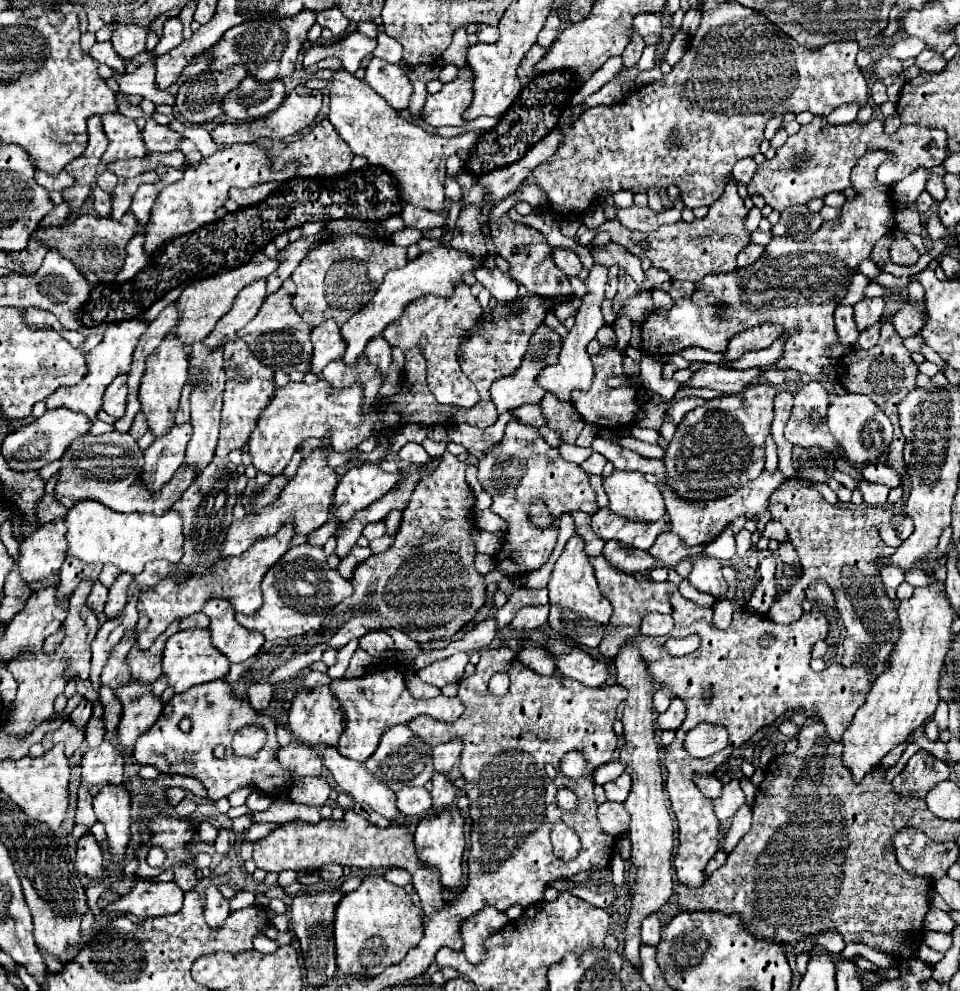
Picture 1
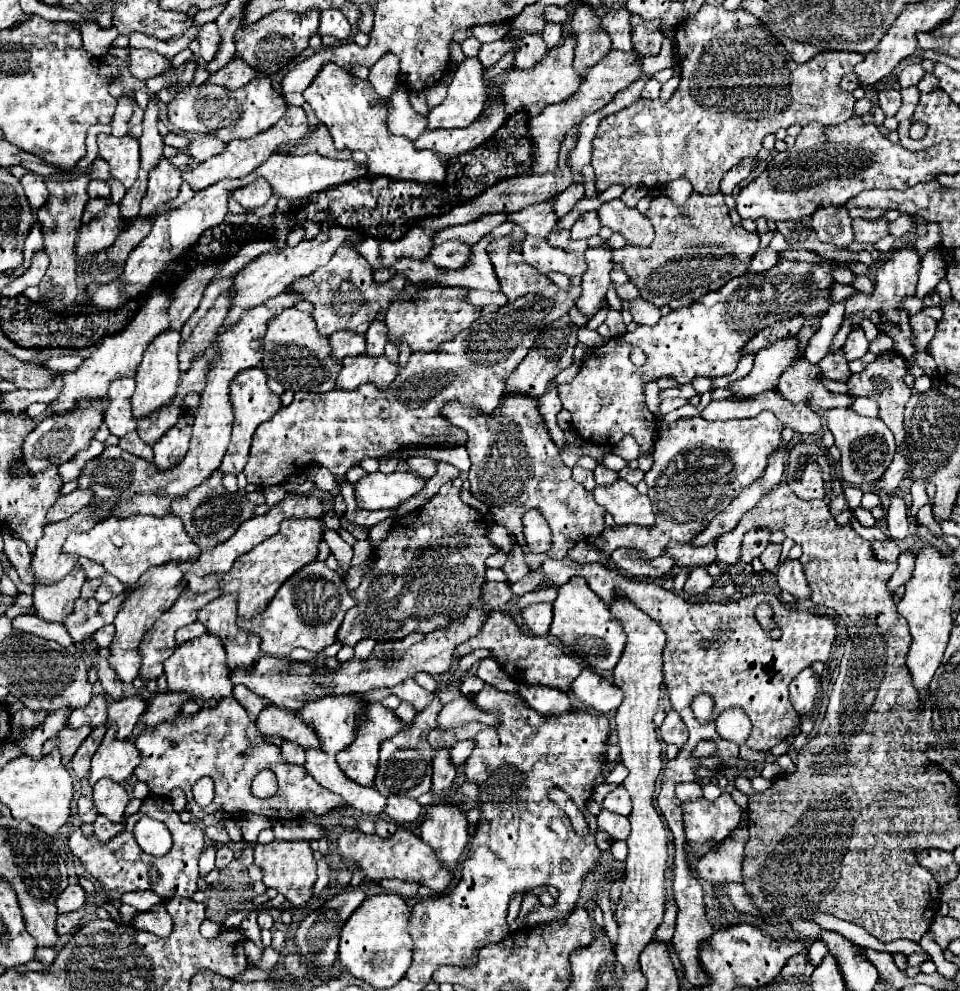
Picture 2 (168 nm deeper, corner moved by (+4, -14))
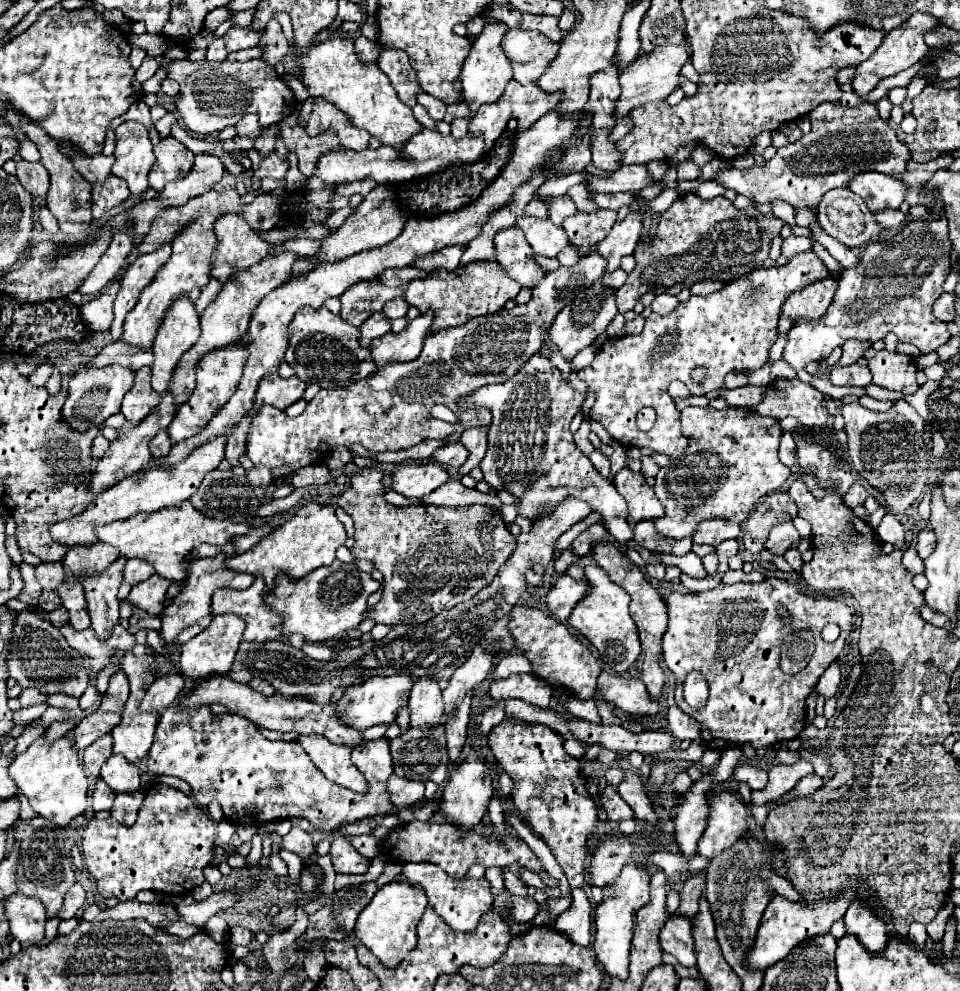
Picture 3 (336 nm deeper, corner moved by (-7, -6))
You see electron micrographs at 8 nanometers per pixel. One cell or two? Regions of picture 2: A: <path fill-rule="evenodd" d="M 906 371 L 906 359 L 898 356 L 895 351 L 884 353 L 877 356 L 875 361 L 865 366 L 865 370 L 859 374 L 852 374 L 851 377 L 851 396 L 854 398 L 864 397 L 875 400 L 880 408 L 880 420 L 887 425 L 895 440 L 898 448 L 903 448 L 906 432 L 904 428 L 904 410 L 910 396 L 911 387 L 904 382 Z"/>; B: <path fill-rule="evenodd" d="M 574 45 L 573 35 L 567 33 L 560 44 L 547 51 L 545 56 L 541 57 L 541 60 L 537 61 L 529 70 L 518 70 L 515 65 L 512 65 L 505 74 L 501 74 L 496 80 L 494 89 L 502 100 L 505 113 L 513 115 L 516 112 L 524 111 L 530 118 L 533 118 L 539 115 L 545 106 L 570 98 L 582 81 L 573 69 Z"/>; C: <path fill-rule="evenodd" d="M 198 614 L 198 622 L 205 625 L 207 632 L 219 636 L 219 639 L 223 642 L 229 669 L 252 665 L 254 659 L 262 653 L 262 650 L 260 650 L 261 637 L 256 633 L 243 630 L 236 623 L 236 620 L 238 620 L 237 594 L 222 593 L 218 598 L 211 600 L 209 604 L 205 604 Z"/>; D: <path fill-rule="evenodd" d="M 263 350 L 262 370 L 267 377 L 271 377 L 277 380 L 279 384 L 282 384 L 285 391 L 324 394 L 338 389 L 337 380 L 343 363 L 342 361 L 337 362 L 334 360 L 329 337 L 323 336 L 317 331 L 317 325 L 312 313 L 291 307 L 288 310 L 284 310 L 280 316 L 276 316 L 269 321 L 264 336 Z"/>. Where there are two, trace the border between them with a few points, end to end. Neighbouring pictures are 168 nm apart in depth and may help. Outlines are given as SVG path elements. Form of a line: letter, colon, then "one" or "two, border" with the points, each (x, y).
A: one
B: one
C: one
D: one

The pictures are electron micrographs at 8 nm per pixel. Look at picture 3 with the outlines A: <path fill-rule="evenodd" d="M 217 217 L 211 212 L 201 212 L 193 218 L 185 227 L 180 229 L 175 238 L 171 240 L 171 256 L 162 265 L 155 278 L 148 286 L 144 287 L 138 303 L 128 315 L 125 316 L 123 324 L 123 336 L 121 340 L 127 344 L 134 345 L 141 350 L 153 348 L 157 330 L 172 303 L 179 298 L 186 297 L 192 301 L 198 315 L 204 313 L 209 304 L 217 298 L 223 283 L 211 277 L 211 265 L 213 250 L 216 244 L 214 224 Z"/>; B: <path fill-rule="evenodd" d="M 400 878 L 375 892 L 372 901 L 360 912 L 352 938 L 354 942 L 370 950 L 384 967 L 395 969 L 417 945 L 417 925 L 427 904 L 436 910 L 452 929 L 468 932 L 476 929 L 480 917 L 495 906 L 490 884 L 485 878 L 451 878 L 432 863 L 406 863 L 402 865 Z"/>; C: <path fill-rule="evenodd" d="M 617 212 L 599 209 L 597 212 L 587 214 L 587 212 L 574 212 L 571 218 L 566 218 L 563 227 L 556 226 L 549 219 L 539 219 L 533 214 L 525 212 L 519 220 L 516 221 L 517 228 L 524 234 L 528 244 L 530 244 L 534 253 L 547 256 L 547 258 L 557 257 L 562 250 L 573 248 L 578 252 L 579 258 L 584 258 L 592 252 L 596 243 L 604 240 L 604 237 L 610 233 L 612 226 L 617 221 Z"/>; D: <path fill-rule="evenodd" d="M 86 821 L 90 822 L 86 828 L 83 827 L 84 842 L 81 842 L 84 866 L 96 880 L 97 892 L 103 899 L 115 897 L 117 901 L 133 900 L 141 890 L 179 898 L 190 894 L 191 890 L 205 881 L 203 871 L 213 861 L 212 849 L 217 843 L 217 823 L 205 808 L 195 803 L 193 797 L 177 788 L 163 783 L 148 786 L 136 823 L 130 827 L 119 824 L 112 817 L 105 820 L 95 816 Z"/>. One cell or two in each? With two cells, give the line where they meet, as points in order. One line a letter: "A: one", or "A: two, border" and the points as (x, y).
A: two, border (210, 276), (201, 288), (194, 302), (195, 304)
B: two, border (401, 879), (420, 887), (429, 902)
C: two, border (563, 227), (567, 238), (573, 244), (577, 246), (593, 246)
D: one

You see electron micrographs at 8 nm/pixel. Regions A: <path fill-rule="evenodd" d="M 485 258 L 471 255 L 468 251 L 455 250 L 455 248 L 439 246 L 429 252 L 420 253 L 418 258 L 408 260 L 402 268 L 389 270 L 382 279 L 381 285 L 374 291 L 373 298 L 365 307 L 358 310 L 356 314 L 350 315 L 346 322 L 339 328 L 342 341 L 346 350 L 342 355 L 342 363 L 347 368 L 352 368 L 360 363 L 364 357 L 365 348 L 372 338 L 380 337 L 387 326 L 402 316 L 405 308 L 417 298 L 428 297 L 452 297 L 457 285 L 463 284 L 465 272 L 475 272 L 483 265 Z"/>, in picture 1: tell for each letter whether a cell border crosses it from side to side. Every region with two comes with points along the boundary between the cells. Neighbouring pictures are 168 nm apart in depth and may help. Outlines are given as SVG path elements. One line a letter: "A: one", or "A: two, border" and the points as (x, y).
A: one

